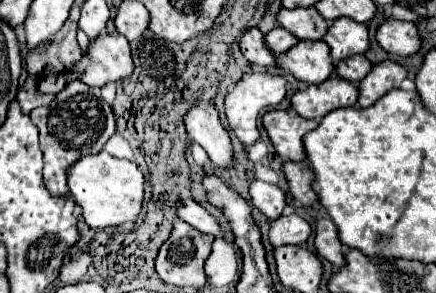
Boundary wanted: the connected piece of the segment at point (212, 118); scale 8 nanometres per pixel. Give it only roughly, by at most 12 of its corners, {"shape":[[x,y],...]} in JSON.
{"shape":[[197,101],[185,113],[189,137],[217,167],[233,149],[217,109]]}

